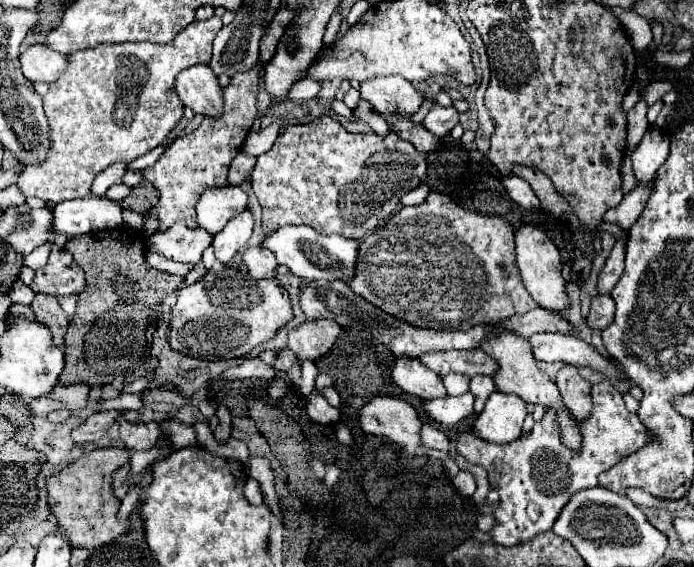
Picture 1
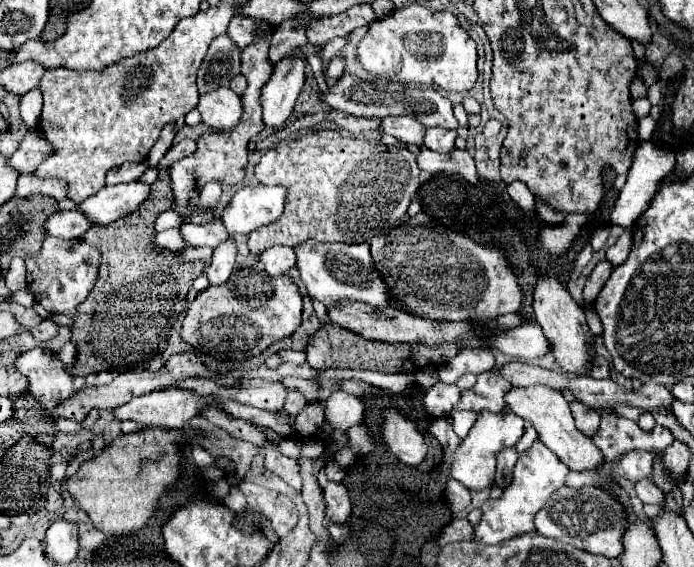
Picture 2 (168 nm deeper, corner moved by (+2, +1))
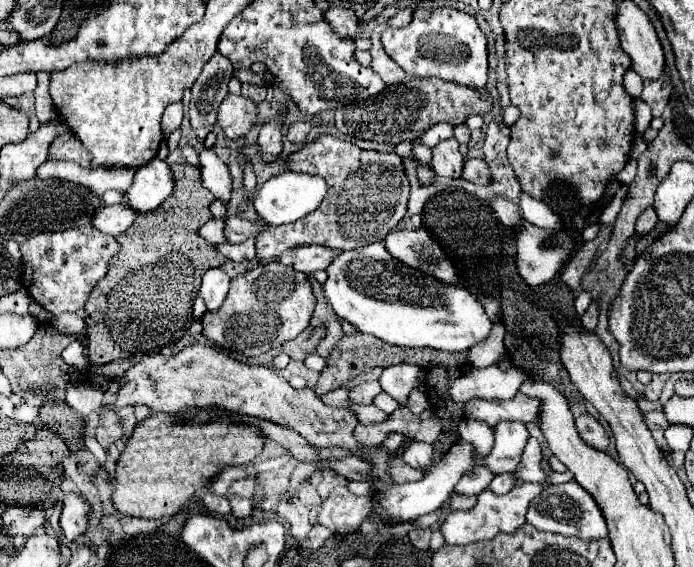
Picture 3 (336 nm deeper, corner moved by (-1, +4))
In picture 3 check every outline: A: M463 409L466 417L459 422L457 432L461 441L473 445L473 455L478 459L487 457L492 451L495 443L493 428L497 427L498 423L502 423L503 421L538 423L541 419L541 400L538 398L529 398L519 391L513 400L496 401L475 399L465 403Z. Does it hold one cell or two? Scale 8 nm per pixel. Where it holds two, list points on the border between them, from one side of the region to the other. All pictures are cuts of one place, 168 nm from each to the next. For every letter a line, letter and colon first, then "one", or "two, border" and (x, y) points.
A: two, border (466, 417), (473, 417), (483, 421), (492, 429)

